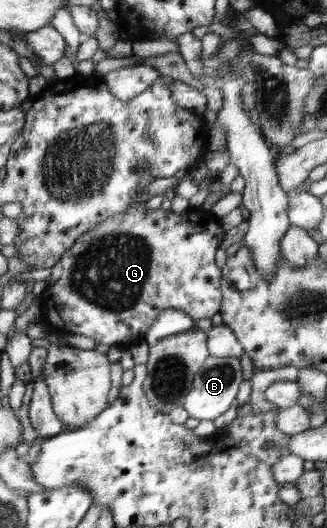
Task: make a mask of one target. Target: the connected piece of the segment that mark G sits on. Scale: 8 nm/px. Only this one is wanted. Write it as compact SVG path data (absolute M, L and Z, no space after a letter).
M150 168L141 169L140 191L128 210L112 215L86 231L60 262L51 267L45 292L46 306L51 311L57 330L63 334L78 333L92 337L96 343L116 345L142 342L158 317L166 310L179 310L194 322L211 319L220 313L220 267L216 265L216 251L224 229L218 225L218 217L209 210L205 213L189 209L182 214L171 210L146 208L146 202L138 203L148 185L155 181Z

